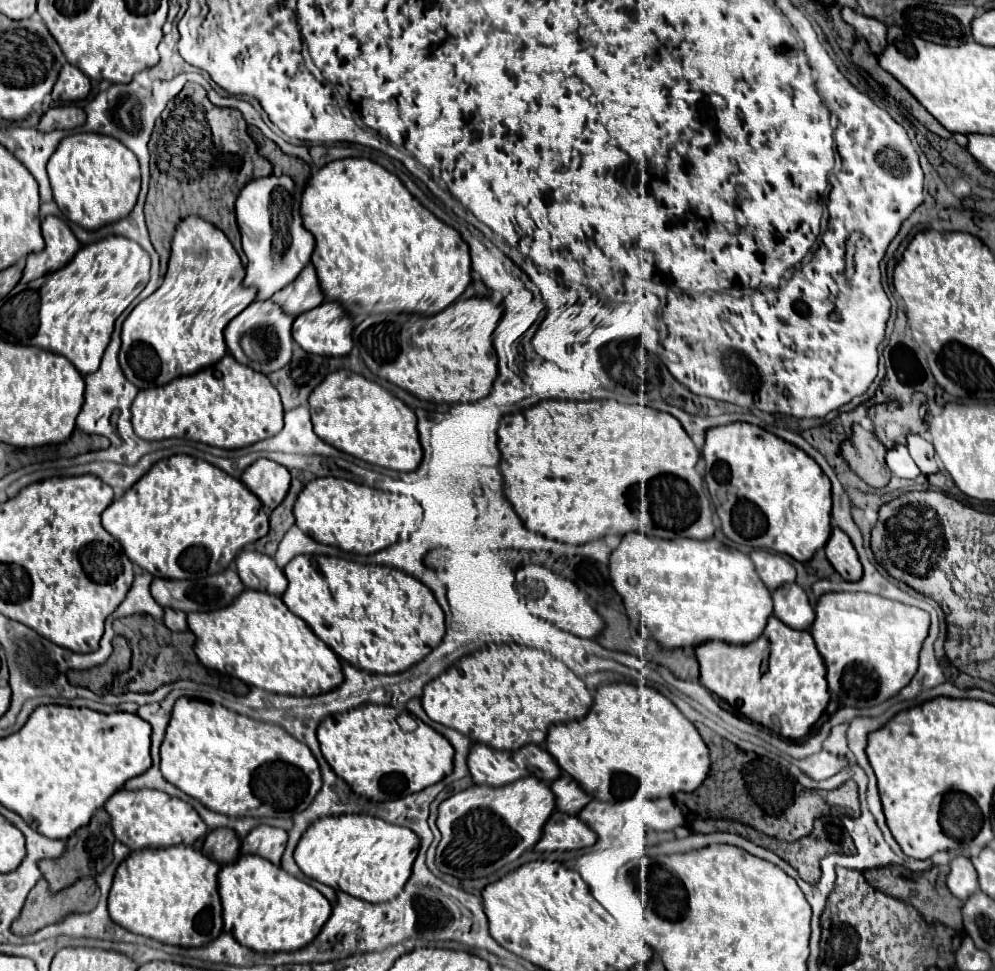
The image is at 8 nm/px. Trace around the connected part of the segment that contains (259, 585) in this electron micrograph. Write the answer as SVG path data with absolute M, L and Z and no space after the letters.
M243 549L235 559L235 567L247 589L281 595L287 587L287 579L283 571L279 571L277 563L253 549Z

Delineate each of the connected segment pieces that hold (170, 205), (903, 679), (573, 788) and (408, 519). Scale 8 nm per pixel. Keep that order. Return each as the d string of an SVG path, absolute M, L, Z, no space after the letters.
M187 83L157 119L149 153L151 183L145 201L145 219L151 243L161 257L161 275L167 269L173 229L187 215L201 215L211 221L225 231L239 251L241 237L235 223L235 199L251 179L273 173L271 163L259 155L253 139L247 135L247 123L241 111L213 105L201 85Z
M825 593L809 627L827 669L829 689L851 707L871 707L899 693L915 675L929 613L873 593Z
M563 773L561 777L557 777L551 783L551 791L555 793L555 807L557 807L557 811L569 813L569 815L577 815L593 799L567 773Z
M317 477L309 481L299 493L293 513L297 527L309 533L319 543L363 555L385 549L385 545L403 541L419 527L423 519L423 509L413 497L373 489L337 477Z

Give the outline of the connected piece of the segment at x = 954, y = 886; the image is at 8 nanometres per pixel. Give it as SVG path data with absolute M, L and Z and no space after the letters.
M959 855L951 861L951 871L947 875L947 887L961 901L965 901L969 895L973 895L979 889L977 871L973 869L973 863L967 857Z

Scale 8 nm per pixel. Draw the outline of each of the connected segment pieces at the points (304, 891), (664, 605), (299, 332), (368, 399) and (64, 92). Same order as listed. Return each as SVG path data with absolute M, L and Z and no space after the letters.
M239 855L237 861L221 865L217 889L223 903L223 931L257 953L305 947L331 913L331 903L315 887L257 855Z
M625 533L619 547L609 559L611 583L621 595L627 613L637 611L645 627L657 639L659 645L673 647L695 647L703 641L719 639L725 643L749 643L761 633L767 617L773 611L771 593L765 583L757 577L753 561L737 549L723 545L717 539L697 541L697 539L659 539L645 533Z
M329 301L317 309L301 313L293 323L293 339L307 351L317 355L347 355L353 347L353 323L345 311Z
M339 369L329 373L329 377L317 385L309 397L309 405L315 433L339 451L355 455L371 465L395 471L415 471L421 463L423 449L419 443L413 409L379 383L369 381L349 369Z
M65 63L53 87L51 97L53 101L77 101L77 99L85 99L89 89L91 89L89 77L85 77L85 73L81 73L77 67Z

